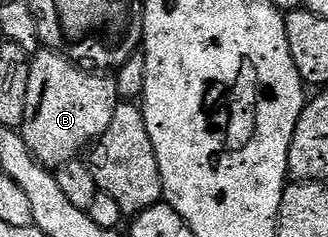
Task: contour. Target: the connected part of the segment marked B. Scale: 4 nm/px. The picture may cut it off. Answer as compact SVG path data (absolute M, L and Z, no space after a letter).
M41 50L31 57L31 61L30 86L26 89L26 114L22 135L32 157L45 168L55 170L58 166L77 159L89 145L100 139L106 126L110 126L110 118L114 118L114 110L116 105L121 103L121 98L116 89L116 81L111 75L85 70L79 63L58 52Z

